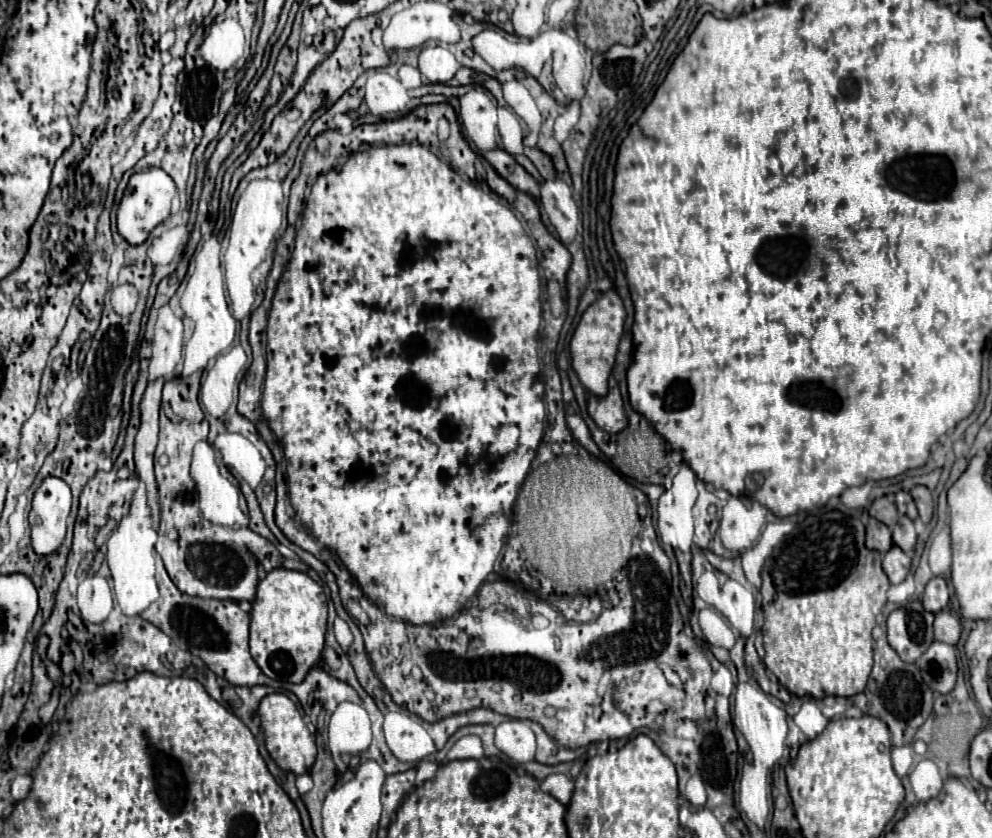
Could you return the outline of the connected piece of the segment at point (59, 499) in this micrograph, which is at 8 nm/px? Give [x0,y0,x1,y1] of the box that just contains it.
[30,476,70,554]

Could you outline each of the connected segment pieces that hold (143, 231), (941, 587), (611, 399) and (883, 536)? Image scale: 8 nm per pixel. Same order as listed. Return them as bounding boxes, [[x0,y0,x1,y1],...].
[[116,168,176,244],[922,576,950,614],[588,378,626,434],[866,518,892,552]]

